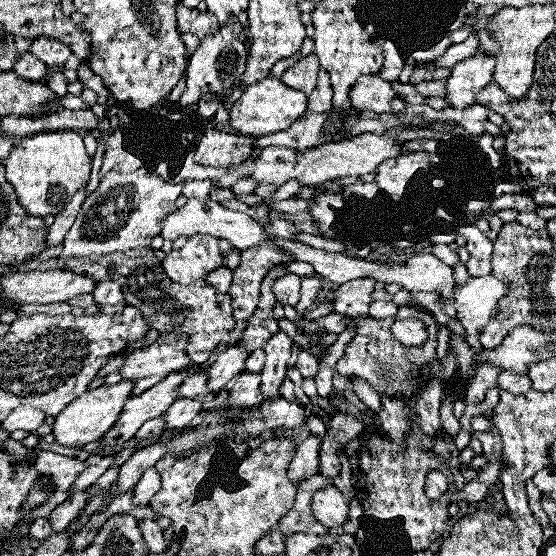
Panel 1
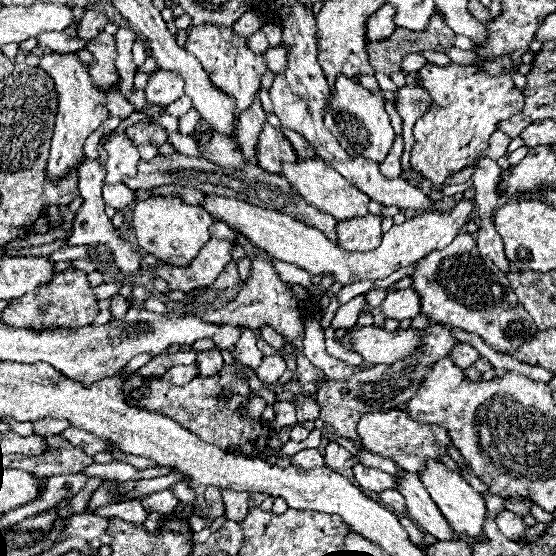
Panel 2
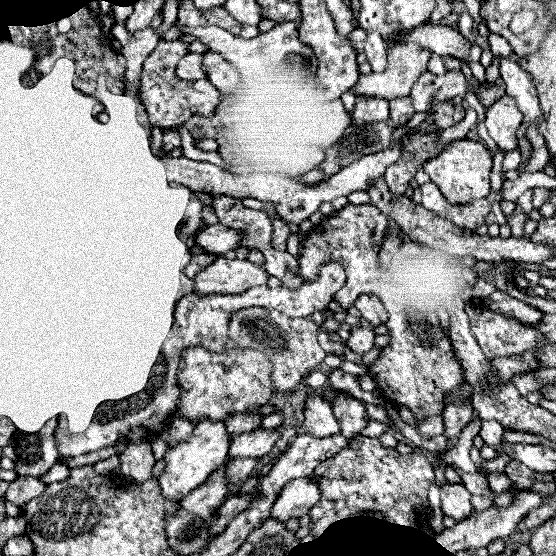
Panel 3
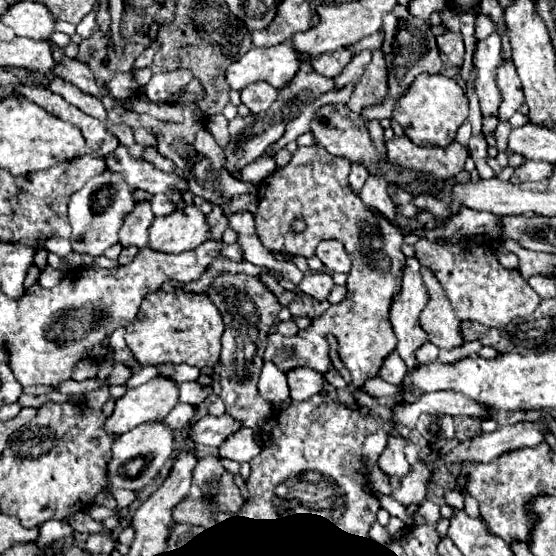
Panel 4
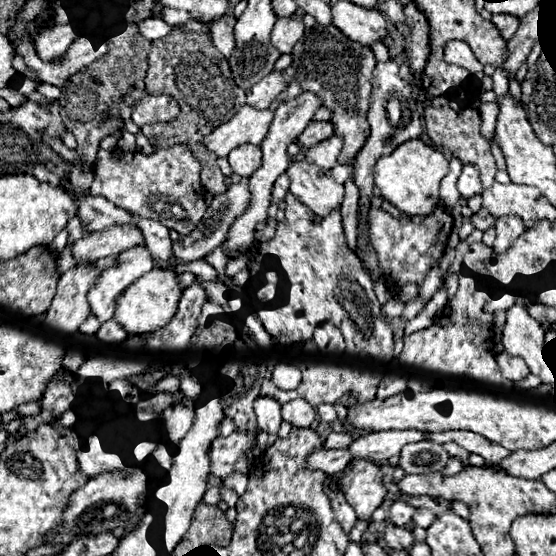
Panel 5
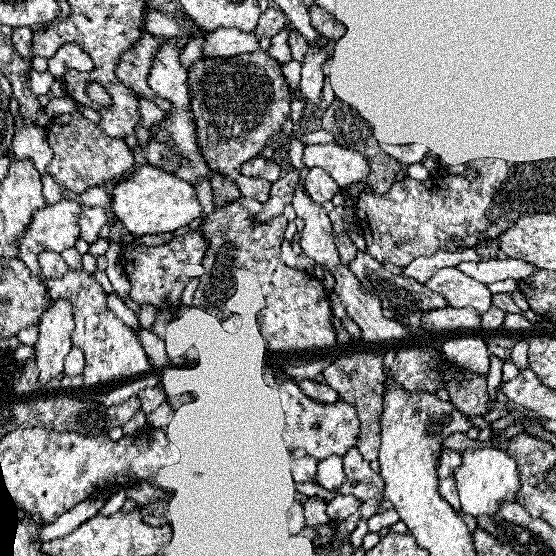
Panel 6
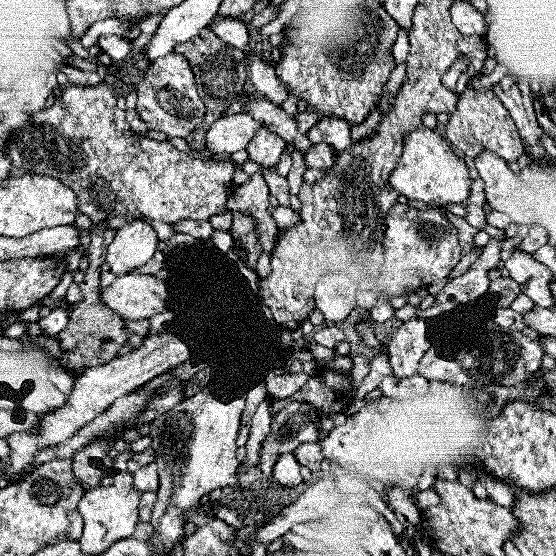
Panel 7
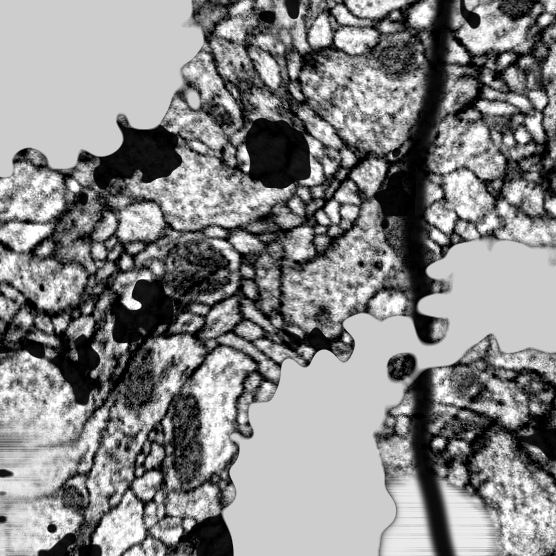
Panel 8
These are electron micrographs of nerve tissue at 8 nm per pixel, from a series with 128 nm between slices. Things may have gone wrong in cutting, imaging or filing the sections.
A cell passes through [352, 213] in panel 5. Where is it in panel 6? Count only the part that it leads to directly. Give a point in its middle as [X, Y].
[224, 192]

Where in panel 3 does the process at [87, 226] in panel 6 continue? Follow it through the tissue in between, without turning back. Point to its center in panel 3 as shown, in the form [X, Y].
[502, 119]

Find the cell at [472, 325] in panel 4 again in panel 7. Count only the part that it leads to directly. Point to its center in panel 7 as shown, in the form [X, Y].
[415, 387]

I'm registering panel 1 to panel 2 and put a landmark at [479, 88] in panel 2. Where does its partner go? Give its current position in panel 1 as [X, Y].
[113, 5]

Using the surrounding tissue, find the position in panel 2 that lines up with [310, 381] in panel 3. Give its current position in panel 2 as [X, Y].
[333, 439]

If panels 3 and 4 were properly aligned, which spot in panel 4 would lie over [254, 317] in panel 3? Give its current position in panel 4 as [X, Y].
[216, 272]

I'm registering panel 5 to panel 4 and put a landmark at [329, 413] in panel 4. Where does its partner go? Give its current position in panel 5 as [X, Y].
[313, 440]

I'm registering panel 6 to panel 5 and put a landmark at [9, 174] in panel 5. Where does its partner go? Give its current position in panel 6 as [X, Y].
[546, 207]

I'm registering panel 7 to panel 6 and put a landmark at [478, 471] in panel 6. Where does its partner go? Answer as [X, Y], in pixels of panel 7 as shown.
[124, 485]

